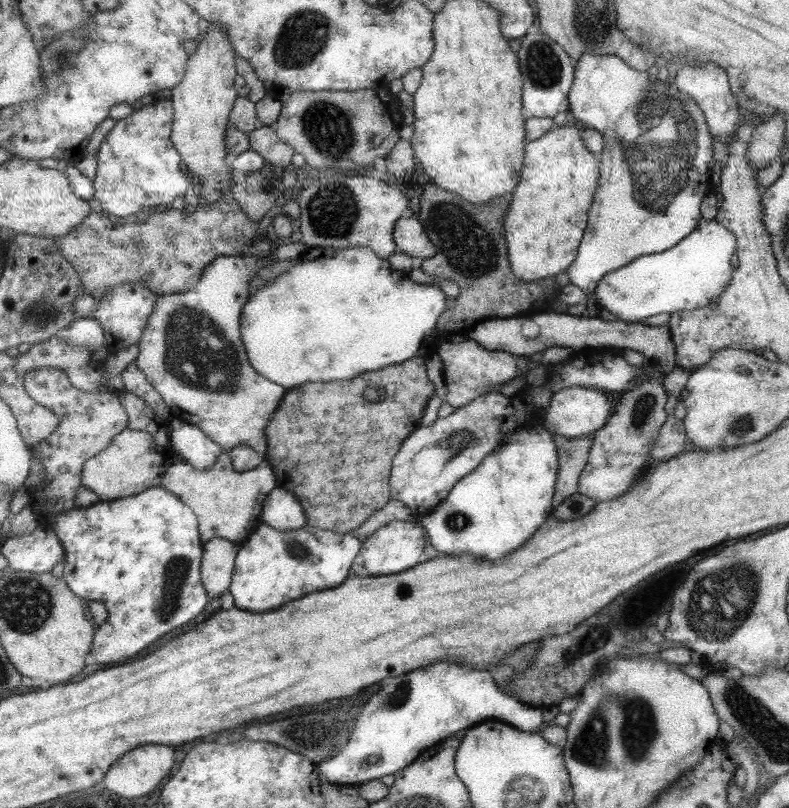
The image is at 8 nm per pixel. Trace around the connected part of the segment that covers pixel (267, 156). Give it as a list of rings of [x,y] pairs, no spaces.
[[[262,125],[248,134],[248,148],[255,151],[263,160],[285,168],[290,165],[294,149],[278,138],[273,126]]]

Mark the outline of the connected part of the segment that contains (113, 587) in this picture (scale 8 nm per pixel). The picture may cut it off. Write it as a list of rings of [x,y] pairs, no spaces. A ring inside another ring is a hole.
[[[151,487],[142,493],[114,501],[98,502],[57,515],[52,524],[66,550],[63,579],[86,602],[102,602],[109,611],[107,622],[96,629],[90,654],[96,662],[131,658],[161,634],[189,622],[207,604],[199,581],[203,546],[193,511],[168,490]]]

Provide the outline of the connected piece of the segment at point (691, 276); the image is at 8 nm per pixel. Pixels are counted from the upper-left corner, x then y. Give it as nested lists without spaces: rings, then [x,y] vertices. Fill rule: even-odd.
[[[703,219],[693,232],[670,249],[635,258],[630,265],[607,273],[595,286],[593,294],[615,320],[629,323],[642,322],[663,312],[671,314],[705,308],[711,306],[711,302],[719,302],[719,295],[737,269],[737,254],[738,238],[713,219]]]

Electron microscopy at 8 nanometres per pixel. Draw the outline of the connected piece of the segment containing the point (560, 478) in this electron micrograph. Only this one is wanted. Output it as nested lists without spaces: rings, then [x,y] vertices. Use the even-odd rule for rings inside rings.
[[[592,434],[581,438],[565,439],[553,435],[558,453],[557,484],[554,486],[553,507],[559,506],[568,496],[576,492],[581,469],[585,466]]]

